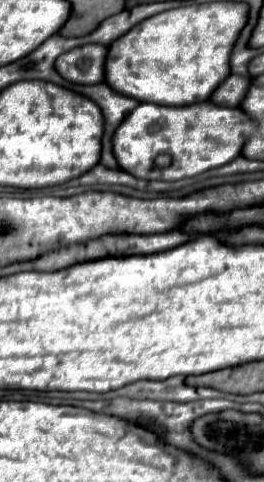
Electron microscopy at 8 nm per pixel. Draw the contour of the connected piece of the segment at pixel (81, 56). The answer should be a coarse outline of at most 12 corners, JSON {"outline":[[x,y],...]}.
{"outline":[[107,48],[61,54],[55,70],[73,84],[105,80]]}

